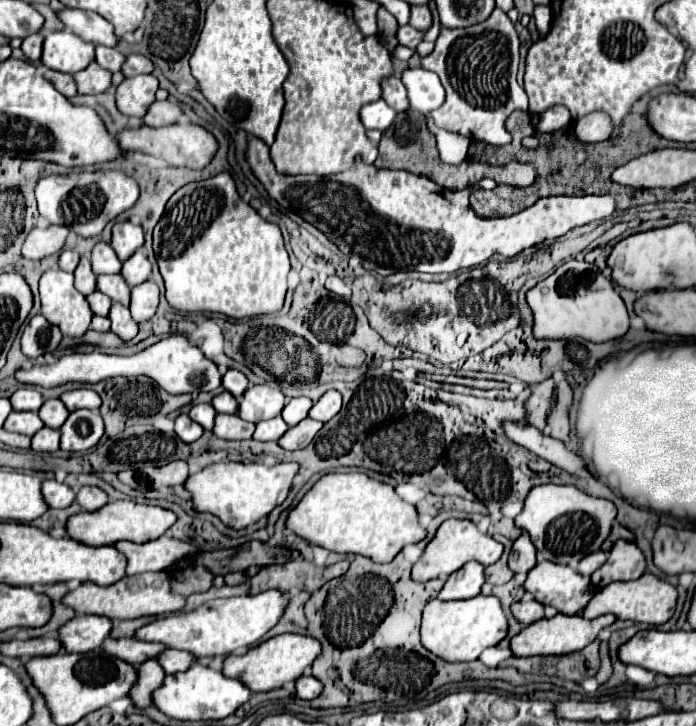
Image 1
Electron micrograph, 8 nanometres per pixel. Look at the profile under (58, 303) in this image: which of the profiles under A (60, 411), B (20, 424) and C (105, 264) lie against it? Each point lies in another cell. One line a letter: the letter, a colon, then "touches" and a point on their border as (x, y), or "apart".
A: apart
B: apart
C: apart

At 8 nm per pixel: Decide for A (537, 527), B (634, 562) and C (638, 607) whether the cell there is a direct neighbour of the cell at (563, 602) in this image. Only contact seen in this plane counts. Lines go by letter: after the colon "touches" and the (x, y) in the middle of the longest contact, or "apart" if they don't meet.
A: touches (558, 563)
B: touches (592, 583)
C: touches (589, 601)

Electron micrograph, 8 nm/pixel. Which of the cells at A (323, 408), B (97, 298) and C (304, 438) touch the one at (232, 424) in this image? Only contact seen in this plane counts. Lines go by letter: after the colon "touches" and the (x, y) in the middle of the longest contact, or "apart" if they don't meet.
A: apart
B: apart
C: apart

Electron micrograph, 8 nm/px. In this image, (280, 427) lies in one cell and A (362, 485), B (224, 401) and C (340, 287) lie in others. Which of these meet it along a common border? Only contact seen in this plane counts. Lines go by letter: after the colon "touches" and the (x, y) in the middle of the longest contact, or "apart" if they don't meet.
A: apart
B: apart
C: apart

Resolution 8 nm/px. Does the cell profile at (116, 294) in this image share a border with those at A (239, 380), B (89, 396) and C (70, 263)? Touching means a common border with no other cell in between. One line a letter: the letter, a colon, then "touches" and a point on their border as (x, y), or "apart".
A: apart
B: apart
C: apart

